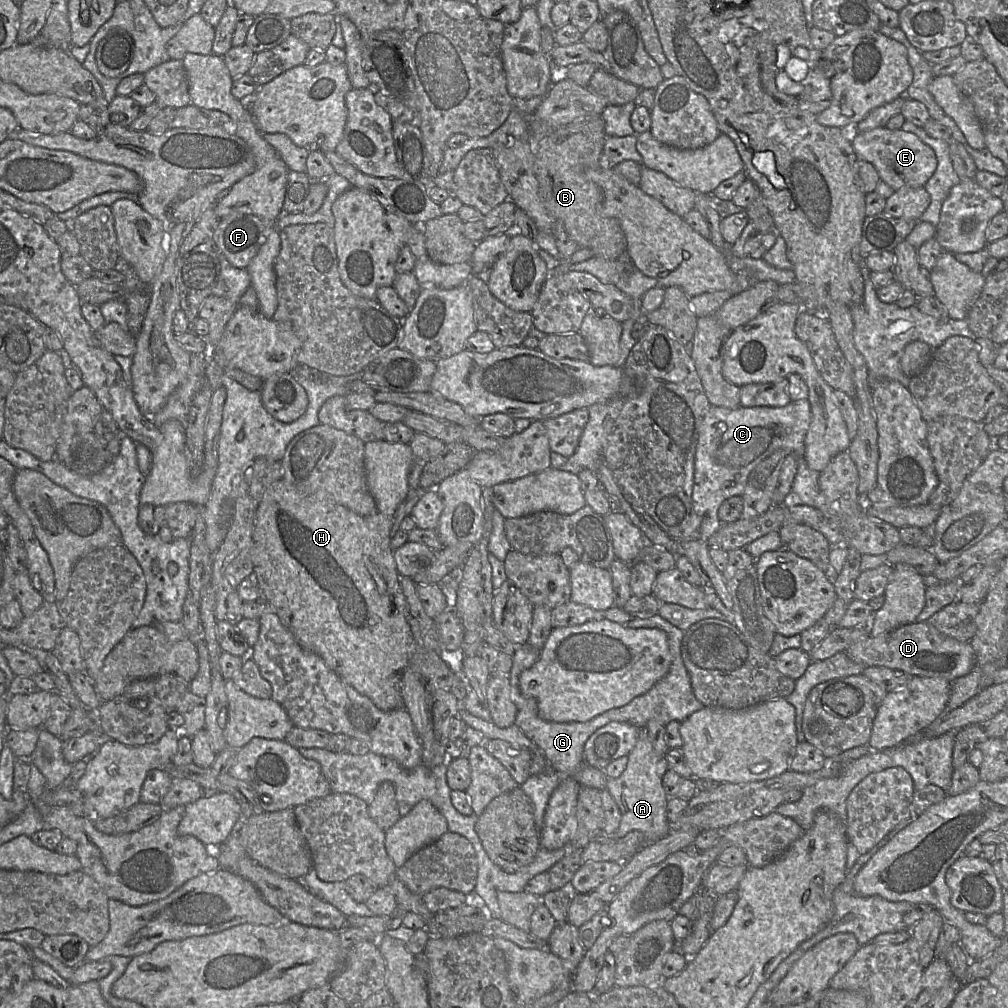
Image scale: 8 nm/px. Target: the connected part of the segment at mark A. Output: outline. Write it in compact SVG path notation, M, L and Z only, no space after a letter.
M641 728L639 739L628 754L628 763L618 778L608 778L606 789L611 793L621 812L621 822L613 835L621 838L631 831L640 831L648 842L656 842L671 831L666 815L668 797L663 788L663 776L667 771L666 756L659 755L653 748L645 728Z

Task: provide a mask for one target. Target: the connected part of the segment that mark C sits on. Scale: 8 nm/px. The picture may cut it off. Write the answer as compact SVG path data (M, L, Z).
M808 399L791 401L784 407L744 407L729 409L719 406L711 406L705 414L697 443L695 453L694 486L692 492L692 509L701 518L699 540L707 543L708 539L721 527L718 518L718 510L721 504L730 497L742 496L747 479L752 470L764 459L777 450L783 450L786 455L793 453L798 458L797 473L792 485L789 503L793 505L804 505L818 509L822 512L824 519L818 528L829 542L831 547L843 545L843 535L840 527L831 522L831 514L825 497L819 489L820 472L809 468L805 459L805 440L812 420L811 405Z

